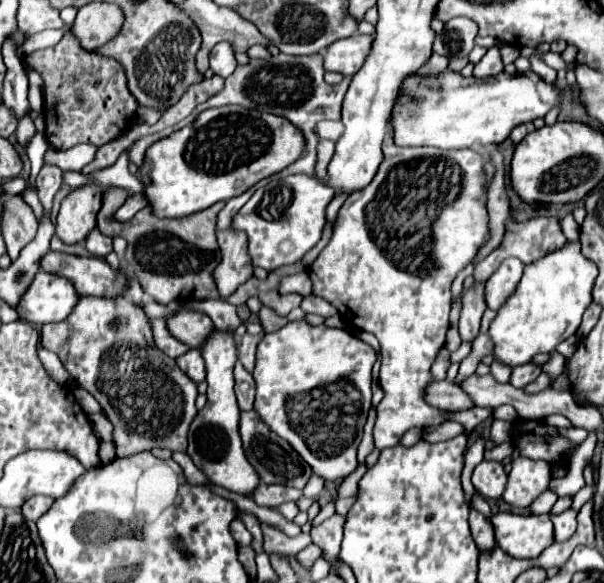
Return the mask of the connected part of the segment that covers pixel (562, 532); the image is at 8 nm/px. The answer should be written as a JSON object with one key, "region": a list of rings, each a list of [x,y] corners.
{"region":[[[567,508],[563,514],[551,514],[551,522],[555,526],[555,540],[557,542],[563,542],[563,540],[573,536],[573,532],[577,528],[575,516],[577,516],[577,512],[573,508]]]}

